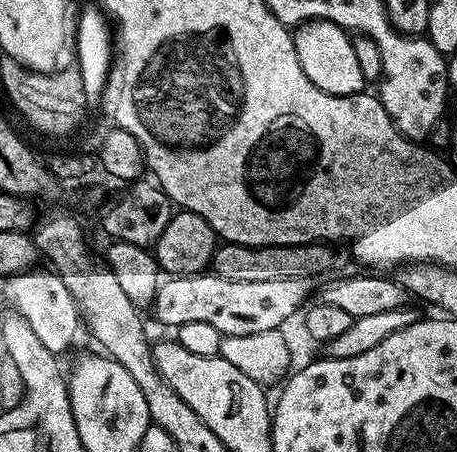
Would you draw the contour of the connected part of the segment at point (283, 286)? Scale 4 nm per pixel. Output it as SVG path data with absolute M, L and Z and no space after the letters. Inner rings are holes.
M206 271L203 273L193 273L189 277L179 277L176 275L170 276L169 281L162 280L157 287L157 293L153 296L151 302L151 310L162 321L165 325L170 325L170 327L176 327L182 325L183 323L192 323L192 322L202 322L213 325L218 331L221 332L222 337L227 336L241 336L241 335L256 335L259 332L271 331L272 329L280 329L285 325L284 321L289 321L293 316L300 314L302 312L303 306L310 300L309 296L314 296L315 285L313 289L313 280L314 278L309 275L298 275L296 277L280 277L279 279L254 279L254 280L236 280L236 279L223 279L218 275L218 273L212 271Z

